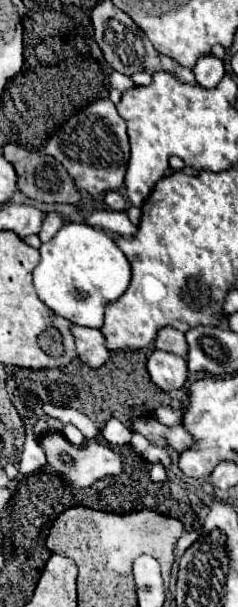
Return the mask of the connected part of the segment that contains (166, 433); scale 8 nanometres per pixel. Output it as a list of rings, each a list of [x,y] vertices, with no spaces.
[[[134,419],[132,429],[148,437],[152,443],[162,447],[172,447],[178,453],[190,449],[194,445],[194,437],[184,427],[166,427],[156,419]]]

